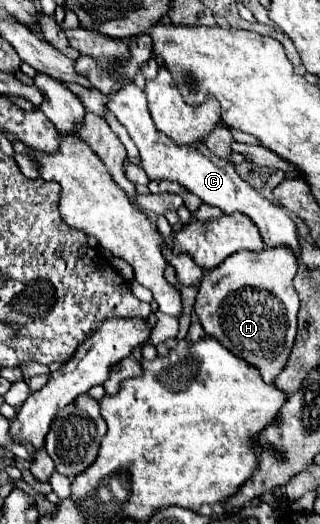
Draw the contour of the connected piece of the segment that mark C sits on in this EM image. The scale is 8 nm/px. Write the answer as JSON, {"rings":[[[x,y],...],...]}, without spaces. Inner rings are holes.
{"rings":[[[135,83],[117,91],[113,101],[109,103],[109,111],[117,117],[117,121],[121,125],[127,127],[131,139],[135,141],[135,145],[139,149],[141,163],[143,163],[143,169],[149,179],[175,181],[175,183],[183,185],[185,189],[189,189],[193,195],[197,195],[203,203],[219,207],[225,215],[235,215],[235,213],[247,215],[257,225],[265,247],[269,247],[269,249],[287,247],[293,251],[293,255],[297,259],[301,259],[301,243],[299,243],[295,223],[291,221],[289,213],[283,207],[279,207],[277,203],[271,203],[269,199],[259,195],[249,183],[245,183],[235,173],[235,165],[244,161],[242,154],[233,152],[229,159],[219,159],[205,147],[205,143],[195,145],[193,149],[181,149],[179,145],[173,145],[173,141],[169,141],[169,137],[161,137],[161,133],[157,133],[157,129],[153,129],[145,93]]]}

